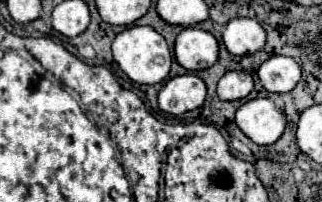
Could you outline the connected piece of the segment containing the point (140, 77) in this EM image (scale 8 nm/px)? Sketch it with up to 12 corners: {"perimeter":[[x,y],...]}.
{"perimeter":[[153,27],[113,39],[113,59],[135,83],[161,83],[171,69]]}

